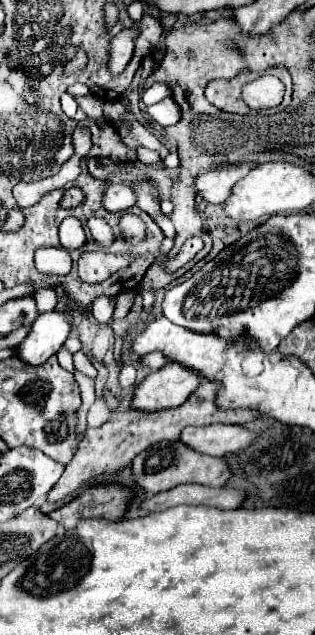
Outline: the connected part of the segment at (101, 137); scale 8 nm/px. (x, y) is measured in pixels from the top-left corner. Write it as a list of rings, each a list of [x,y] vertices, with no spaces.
[[[89,125],[89,131],[91,131],[91,139],[93,139],[93,149],[89,151],[89,155],[85,159],[95,157],[95,155],[105,155],[105,157],[111,157],[115,161],[135,161],[137,159],[135,151],[131,151],[123,143],[123,139],[119,137],[119,133],[117,133],[117,129],[113,125]]]

